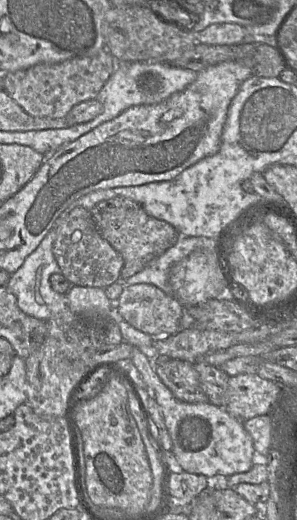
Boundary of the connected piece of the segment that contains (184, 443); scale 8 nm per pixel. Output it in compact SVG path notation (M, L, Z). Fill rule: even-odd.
M133 347L131 359L139 371L146 388L160 406L172 441L172 453L185 472L230 476L248 471L253 465L255 448L243 422L228 413L225 407L210 403L186 403L178 400L163 384L155 371L155 362Z

